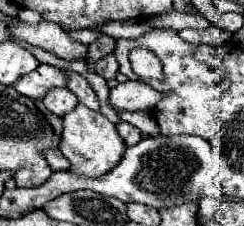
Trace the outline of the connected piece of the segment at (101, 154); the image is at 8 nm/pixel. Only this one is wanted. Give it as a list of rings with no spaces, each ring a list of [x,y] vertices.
[[[78,103],[72,111],[68,111],[62,117],[62,121],[64,121],[64,129],[62,129],[62,141],[60,141],[58,149],[72,163],[72,167],[70,167],[72,173],[80,173],[80,175],[88,175],[88,177],[100,177],[108,169],[118,165],[126,145],[120,139],[116,125],[112,121],[108,121],[100,111],[92,111],[92,109],[84,107],[82,103]]]

